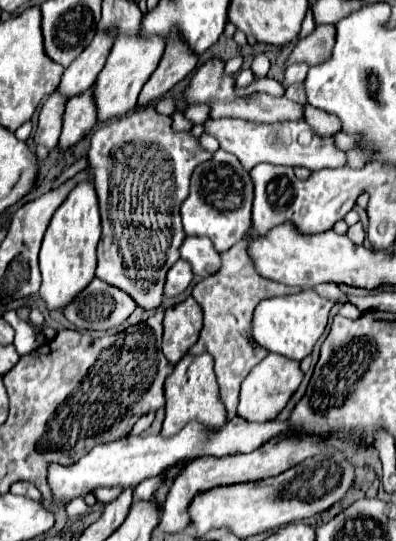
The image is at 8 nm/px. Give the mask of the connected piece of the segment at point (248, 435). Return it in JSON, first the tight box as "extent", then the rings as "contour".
{"extent":[48,422,290,504],"contour":[[[190,422],[172,438],[162,436],[126,436],[114,442],[94,446],[86,456],[82,456],[76,464],[62,466],[52,462],[48,466],[48,486],[54,504],[62,504],[64,500],[72,502],[76,498],[84,498],[86,494],[94,492],[102,486],[122,486],[130,488],[140,484],[144,478],[158,476],[172,464],[182,460],[194,460],[202,456],[226,456],[236,452],[252,452],[262,442],[270,440],[272,436],[290,430],[288,422],[242,422],[242,424],[226,424],[222,430],[212,432],[200,426],[198,422]]]}

